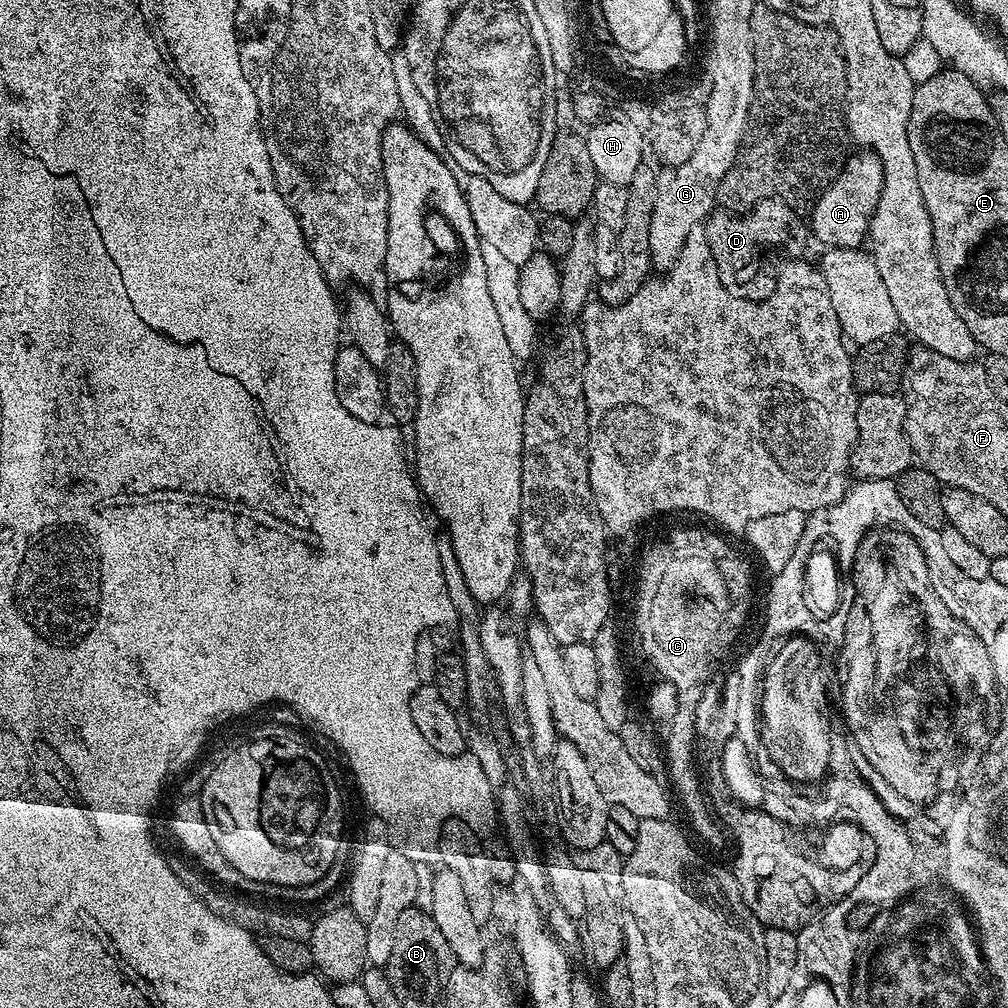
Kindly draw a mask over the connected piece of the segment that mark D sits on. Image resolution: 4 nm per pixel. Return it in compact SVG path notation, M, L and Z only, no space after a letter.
M773 198L761 200L755 208L743 214L733 214L727 210L713 211L702 227L710 242L710 254L714 254L714 266L718 266L718 278L728 293L736 298L759 301L767 298L774 290L774 280L760 274L760 255L764 248L781 248L789 252L789 257L805 255L810 241L810 228L805 217L784 200Z

